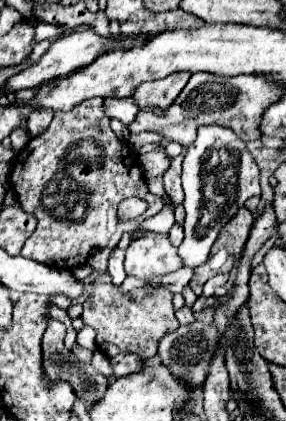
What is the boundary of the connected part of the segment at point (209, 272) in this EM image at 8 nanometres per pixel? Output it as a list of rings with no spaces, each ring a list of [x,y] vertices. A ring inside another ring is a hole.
[[[242,206],[238,210],[238,214],[230,222],[224,224],[224,230],[220,230],[220,234],[212,246],[210,260],[204,266],[198,266],[190,280],[190,288],[194,290],[196,296],[202,296],[202,286],[208,278],[232,270],[232,266],[238,262],[238,258],[244,250],[252,222],[254,222],[254,218],[252,218],[250,210]]]

